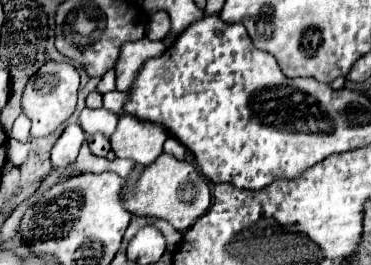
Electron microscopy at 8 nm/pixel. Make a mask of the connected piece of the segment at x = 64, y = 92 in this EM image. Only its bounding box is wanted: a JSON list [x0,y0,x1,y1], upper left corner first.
[23,62,79,136]

